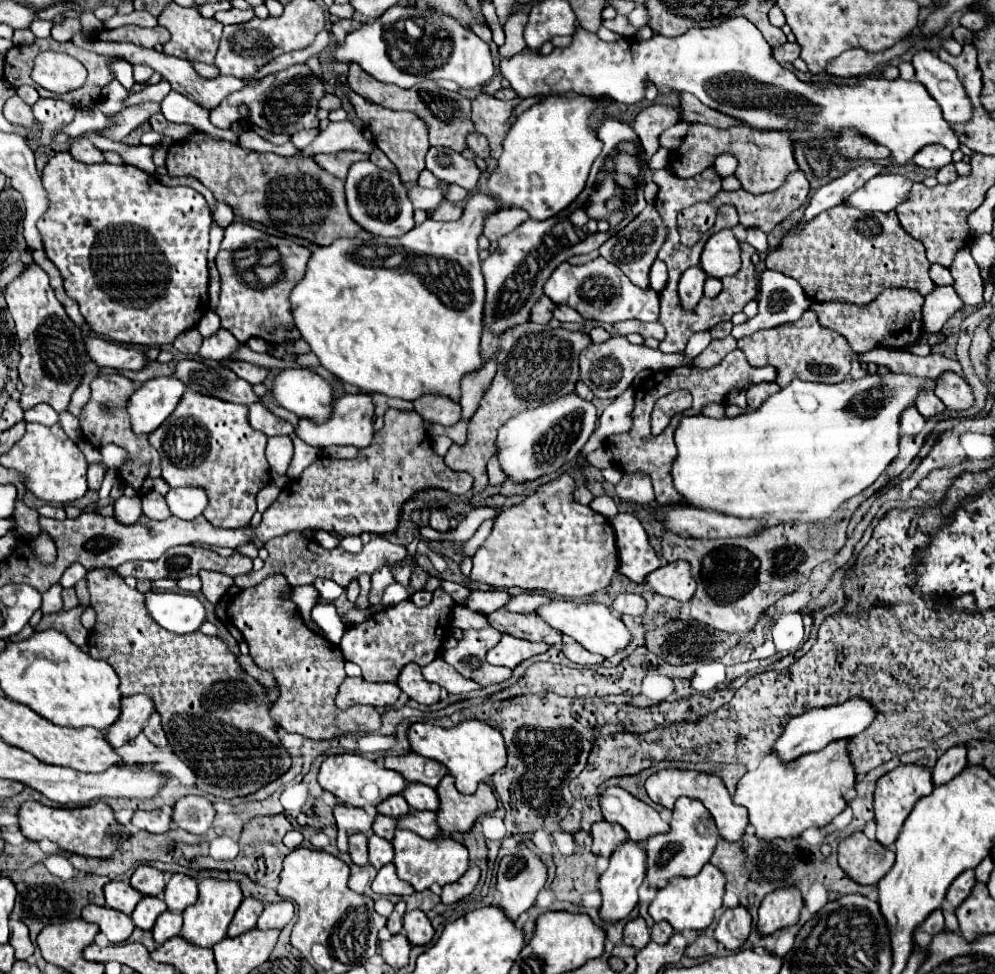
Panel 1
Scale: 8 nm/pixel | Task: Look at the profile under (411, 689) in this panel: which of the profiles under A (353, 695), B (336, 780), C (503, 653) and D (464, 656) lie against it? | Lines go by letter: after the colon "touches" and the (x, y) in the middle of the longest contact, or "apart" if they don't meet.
A: touches (398, 687)
B: apart
C: apart
D: apart

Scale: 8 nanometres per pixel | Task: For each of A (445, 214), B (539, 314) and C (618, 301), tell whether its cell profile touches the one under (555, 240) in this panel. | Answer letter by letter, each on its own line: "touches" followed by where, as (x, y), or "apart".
A: apart
B: touches (532, 307)
C: touches (550, 275)

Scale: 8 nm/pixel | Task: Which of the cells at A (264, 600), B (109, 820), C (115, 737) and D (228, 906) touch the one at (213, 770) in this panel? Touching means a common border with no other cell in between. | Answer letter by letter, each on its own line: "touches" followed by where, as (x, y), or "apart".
A: touches (271, 714)
B: apart
C: touches (145, 693)
D: apart

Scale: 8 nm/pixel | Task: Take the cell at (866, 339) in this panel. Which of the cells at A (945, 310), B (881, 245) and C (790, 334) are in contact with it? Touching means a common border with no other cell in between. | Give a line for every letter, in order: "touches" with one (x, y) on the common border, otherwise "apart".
A: touches (922, 314)
B: touches (873, 298)
C: touches (833, 331)

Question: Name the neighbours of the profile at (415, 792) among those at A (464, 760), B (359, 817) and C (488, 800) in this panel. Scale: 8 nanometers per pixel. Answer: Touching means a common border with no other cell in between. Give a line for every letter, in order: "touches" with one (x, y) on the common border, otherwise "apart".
A: apart
B: apart
C: touches (438, 799)

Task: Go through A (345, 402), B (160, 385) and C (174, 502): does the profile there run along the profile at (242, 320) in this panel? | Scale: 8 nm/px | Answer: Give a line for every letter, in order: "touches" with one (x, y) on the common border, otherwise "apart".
A: apart
B: apart
C: apart

